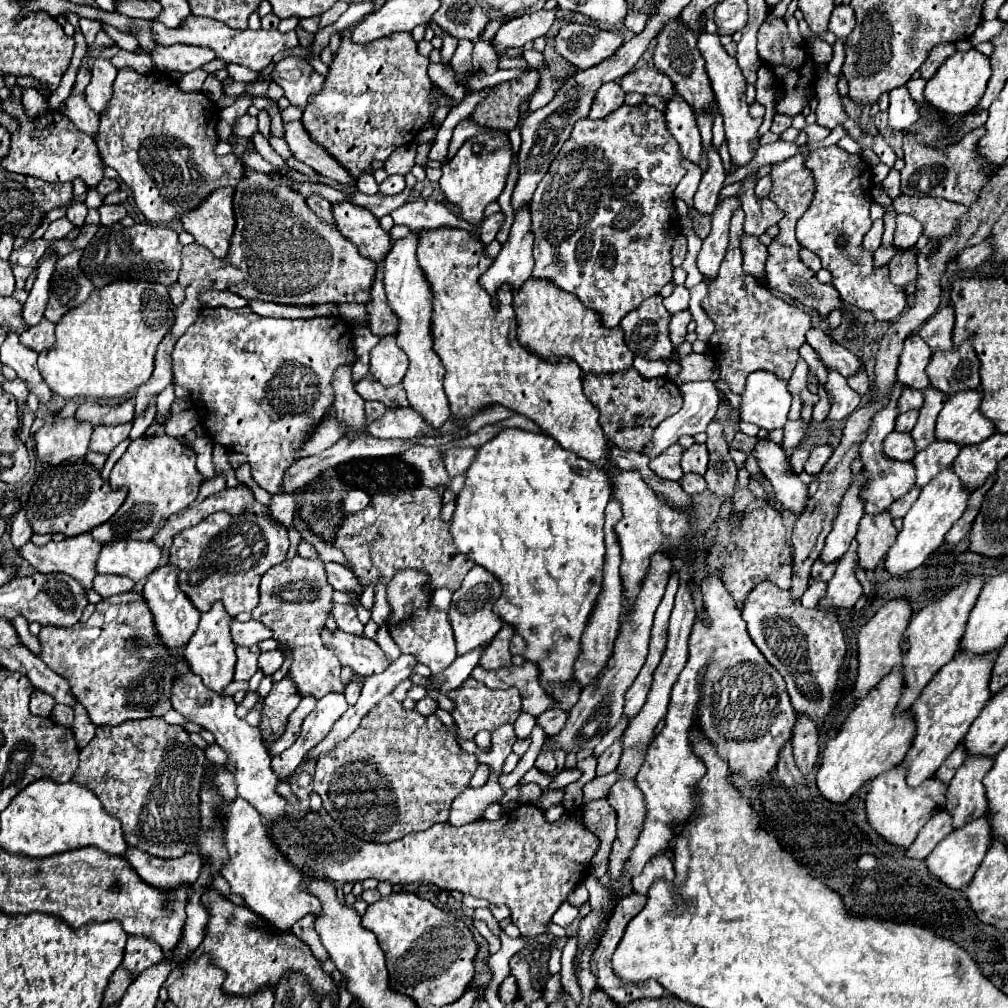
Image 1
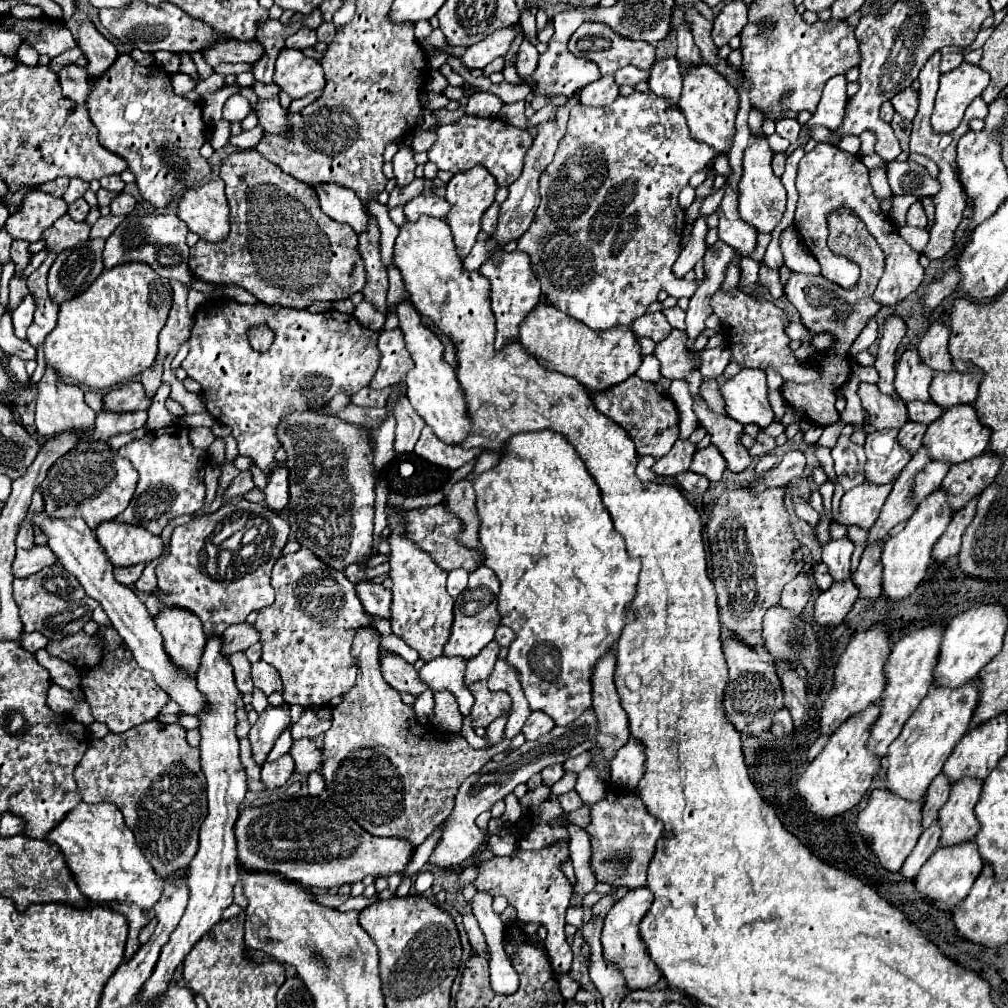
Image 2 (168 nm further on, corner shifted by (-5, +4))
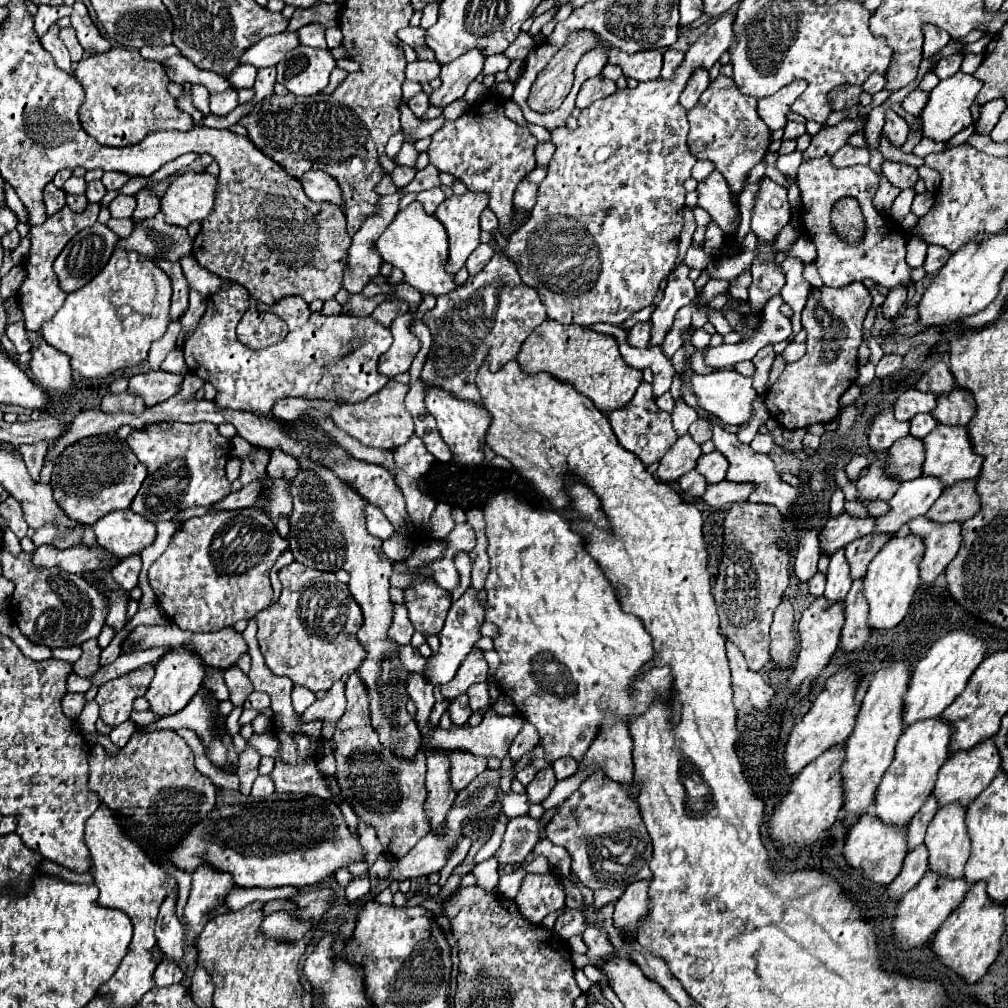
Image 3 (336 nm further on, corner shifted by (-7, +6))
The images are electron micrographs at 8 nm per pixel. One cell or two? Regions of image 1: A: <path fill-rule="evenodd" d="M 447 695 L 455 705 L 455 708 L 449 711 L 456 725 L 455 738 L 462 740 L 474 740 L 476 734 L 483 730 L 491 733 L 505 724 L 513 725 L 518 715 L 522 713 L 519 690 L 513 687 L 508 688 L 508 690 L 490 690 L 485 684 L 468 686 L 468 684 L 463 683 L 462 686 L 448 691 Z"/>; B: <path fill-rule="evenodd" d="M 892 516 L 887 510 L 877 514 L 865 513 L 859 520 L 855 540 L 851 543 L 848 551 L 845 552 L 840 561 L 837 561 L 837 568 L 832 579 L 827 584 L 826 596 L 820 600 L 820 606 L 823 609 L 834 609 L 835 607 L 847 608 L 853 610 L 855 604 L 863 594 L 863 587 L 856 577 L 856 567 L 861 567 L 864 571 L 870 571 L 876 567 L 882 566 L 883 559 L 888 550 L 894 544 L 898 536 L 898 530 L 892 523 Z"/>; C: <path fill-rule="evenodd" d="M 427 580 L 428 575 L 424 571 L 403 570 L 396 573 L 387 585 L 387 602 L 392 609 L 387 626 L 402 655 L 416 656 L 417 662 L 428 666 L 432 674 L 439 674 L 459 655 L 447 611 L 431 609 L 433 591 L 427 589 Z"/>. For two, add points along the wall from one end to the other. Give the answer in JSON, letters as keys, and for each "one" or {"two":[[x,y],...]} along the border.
{"A":"one","B":{"two":[[855,538],[856,552],[860,566]]},"C":"one"}

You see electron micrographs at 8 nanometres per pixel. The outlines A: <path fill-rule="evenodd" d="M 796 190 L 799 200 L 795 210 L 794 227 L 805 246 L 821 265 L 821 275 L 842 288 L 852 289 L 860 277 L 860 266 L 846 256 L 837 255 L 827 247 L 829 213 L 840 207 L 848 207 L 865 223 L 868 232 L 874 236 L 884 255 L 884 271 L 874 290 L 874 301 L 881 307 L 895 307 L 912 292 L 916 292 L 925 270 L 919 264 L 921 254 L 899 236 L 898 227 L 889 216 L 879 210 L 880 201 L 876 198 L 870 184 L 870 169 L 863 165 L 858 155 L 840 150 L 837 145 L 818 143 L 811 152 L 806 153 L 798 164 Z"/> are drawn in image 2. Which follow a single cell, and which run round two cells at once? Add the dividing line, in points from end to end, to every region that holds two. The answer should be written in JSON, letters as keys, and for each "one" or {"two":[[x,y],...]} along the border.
{"A":"one"}

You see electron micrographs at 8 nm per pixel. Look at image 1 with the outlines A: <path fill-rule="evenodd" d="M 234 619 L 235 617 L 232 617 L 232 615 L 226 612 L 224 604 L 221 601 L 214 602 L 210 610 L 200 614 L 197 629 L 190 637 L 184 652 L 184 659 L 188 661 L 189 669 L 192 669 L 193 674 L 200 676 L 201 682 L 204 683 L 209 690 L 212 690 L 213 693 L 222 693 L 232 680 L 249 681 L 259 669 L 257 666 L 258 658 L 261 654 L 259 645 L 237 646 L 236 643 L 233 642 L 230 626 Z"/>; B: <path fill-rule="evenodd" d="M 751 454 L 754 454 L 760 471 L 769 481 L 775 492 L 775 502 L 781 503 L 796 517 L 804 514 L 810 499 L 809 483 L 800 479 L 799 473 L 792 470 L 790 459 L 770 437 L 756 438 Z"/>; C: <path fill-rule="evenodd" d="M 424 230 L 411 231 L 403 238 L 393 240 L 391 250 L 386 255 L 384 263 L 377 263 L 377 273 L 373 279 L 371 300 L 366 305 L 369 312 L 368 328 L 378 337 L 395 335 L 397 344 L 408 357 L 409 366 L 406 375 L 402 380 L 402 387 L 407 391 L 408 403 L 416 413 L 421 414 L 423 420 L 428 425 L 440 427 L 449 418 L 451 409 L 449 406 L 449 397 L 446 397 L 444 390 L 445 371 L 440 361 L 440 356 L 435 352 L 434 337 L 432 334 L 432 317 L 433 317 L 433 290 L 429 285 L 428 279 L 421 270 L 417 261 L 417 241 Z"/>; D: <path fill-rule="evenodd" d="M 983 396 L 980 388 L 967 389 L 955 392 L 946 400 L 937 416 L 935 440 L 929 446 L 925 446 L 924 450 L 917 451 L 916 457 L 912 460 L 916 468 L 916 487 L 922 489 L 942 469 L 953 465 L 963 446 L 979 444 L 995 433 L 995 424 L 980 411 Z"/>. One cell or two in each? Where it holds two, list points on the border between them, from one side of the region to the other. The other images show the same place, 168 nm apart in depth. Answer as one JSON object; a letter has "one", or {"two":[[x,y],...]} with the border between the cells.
{"A":{"two":[[237,646],[234,650],[236,661],[233,679]]},"B":"one","C":{"two":[[383,263],[382,281],[386,301],[398,319],[396,334]]},"D":{"two":[[935,439],[949,440],[962,446]]}}

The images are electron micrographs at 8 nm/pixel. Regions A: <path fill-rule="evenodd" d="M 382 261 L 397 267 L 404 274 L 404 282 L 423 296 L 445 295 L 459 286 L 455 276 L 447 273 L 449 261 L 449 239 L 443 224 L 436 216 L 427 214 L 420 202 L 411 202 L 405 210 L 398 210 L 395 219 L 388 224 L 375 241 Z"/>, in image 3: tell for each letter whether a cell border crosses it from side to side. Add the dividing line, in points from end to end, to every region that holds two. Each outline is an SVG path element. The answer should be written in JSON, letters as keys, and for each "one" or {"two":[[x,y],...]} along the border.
{"A":"one"}

